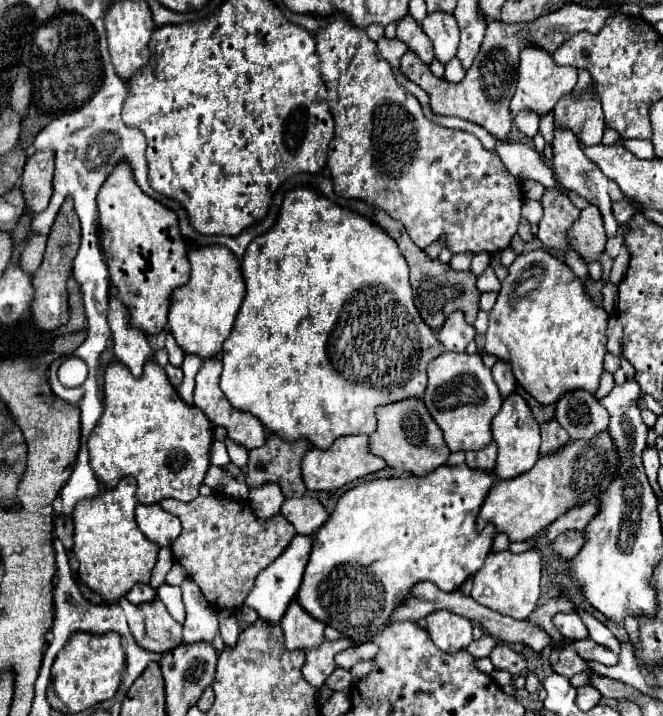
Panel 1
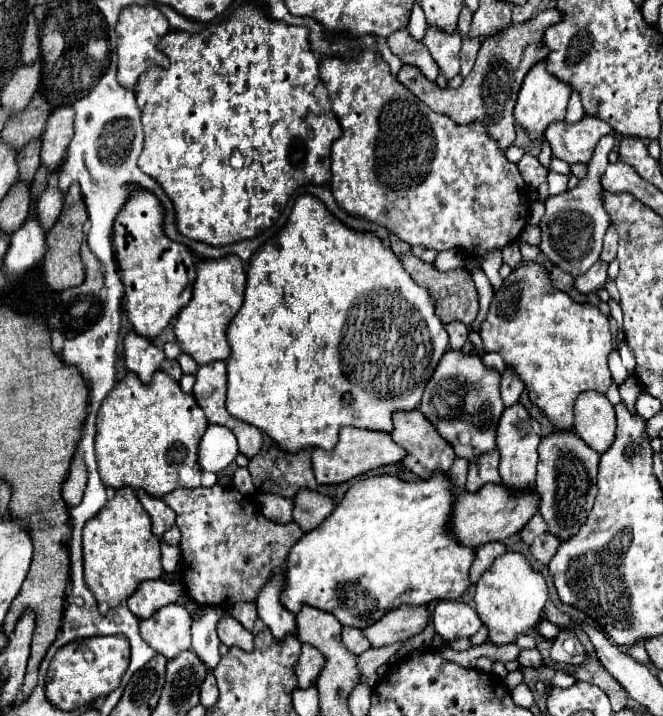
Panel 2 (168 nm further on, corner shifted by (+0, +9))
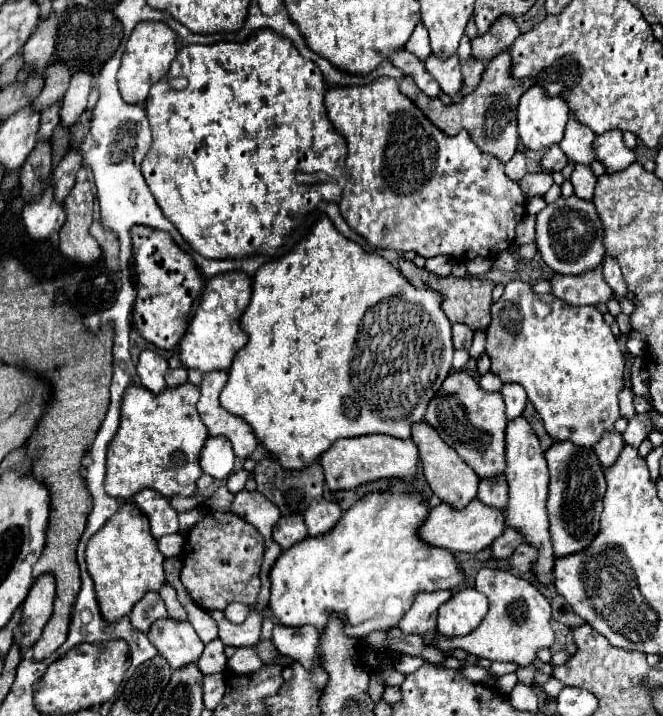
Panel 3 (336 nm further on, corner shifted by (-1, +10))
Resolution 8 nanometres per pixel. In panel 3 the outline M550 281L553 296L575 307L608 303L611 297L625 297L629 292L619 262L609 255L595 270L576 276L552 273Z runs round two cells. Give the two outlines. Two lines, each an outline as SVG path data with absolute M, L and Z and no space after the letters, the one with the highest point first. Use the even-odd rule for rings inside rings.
M606 255L601 262L604 281L608 283L608 287L613 290L614 297L625 297L629 292L624 282L623 274L619 266L619 262L613 256Z
M601 265L576 276L552 273L550 281L553 296L575 307L608 303L614 296L604 281Z

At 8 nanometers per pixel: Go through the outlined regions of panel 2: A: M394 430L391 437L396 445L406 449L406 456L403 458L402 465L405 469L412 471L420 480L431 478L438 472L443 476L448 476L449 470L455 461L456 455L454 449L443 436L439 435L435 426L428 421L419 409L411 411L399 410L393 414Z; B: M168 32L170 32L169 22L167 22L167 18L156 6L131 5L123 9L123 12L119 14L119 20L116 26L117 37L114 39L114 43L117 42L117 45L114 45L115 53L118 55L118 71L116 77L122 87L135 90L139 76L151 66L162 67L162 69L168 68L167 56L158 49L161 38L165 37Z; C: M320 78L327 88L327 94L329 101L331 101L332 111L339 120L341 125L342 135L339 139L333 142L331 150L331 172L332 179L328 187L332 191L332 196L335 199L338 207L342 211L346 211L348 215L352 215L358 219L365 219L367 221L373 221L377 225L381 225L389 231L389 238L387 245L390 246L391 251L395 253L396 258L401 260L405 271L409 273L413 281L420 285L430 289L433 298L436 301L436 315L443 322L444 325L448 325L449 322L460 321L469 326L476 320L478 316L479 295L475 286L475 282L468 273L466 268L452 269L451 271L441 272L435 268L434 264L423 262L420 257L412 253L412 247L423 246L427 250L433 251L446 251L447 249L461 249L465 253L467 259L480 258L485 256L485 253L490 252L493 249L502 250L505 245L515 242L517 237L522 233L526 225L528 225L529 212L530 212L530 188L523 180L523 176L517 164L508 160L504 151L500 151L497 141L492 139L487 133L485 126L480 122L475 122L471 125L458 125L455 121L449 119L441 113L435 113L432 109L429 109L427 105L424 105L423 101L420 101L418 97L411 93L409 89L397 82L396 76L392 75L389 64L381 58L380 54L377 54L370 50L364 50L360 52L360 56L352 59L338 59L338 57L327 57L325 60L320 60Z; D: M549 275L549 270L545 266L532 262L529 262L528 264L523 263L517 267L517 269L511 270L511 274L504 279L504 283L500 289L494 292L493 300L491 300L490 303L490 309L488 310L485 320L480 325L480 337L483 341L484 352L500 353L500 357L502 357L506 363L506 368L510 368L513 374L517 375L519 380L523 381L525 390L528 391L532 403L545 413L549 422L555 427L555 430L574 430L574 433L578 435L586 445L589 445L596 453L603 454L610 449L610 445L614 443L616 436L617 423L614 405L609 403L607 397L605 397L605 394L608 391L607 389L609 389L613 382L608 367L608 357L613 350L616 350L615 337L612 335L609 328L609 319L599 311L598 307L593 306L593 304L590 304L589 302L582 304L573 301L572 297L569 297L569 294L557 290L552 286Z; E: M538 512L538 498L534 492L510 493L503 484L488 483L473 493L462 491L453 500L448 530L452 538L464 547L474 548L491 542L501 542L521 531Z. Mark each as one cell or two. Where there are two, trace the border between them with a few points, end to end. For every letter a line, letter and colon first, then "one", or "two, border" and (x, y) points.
A: one
B: one
C: two, border (390, 234), (393, 233), (400, 240), (404, 240), (411, 248)
D: two, border (604, 395), (596, 390), (587, 390), (575, 400), (573, 406), (574, 429)
E: one

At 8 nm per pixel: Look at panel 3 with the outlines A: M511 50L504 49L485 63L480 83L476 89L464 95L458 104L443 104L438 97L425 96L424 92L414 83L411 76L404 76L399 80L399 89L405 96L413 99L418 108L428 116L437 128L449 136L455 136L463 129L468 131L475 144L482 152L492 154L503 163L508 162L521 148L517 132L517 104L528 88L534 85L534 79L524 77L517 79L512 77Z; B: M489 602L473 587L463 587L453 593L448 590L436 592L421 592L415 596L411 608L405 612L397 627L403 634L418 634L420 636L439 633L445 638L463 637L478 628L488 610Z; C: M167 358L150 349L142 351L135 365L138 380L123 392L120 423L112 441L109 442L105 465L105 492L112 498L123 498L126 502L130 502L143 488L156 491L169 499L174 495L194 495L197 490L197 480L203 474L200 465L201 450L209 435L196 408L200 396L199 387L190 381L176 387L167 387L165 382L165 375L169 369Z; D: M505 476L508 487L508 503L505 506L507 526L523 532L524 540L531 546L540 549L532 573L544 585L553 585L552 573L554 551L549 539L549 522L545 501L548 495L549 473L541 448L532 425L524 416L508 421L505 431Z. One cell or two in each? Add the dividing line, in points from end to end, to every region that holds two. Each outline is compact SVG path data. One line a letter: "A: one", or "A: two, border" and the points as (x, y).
A: one
B: two, border (453, 594), (436, 610), (437, 632)
C: two, border (136, 381), (149, 391), (155, 393), (167, 387)
D: one

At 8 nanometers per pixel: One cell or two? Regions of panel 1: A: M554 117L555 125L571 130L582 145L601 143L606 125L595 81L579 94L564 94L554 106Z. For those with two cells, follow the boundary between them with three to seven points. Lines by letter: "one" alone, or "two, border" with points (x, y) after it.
A: one

